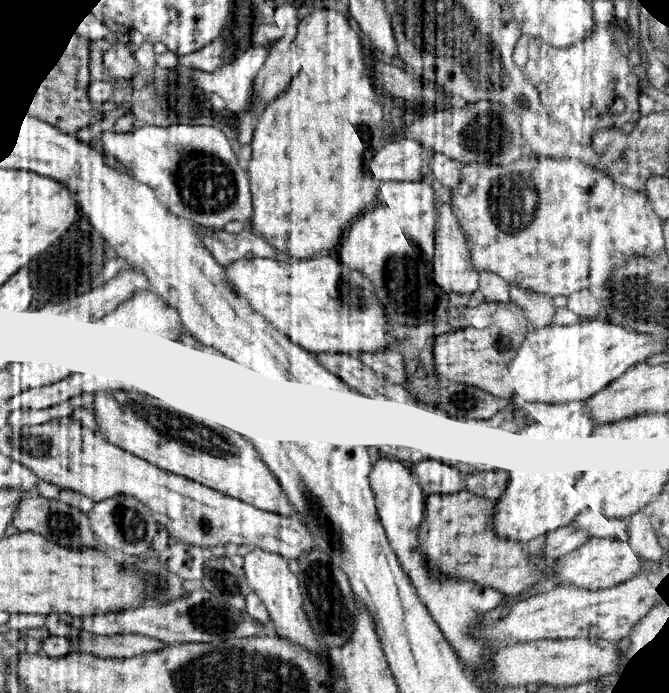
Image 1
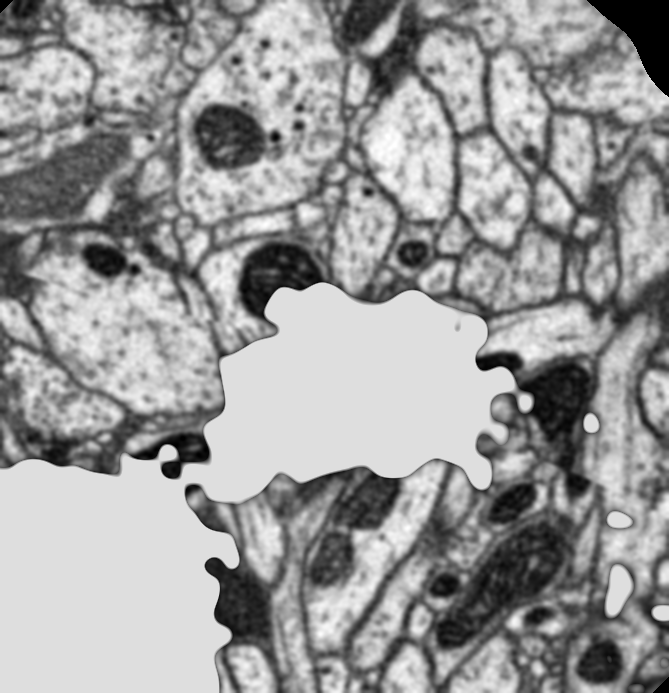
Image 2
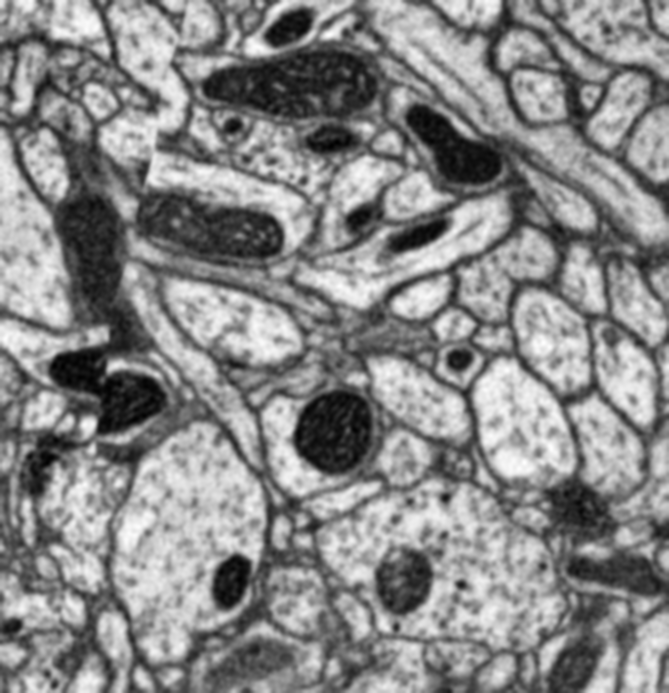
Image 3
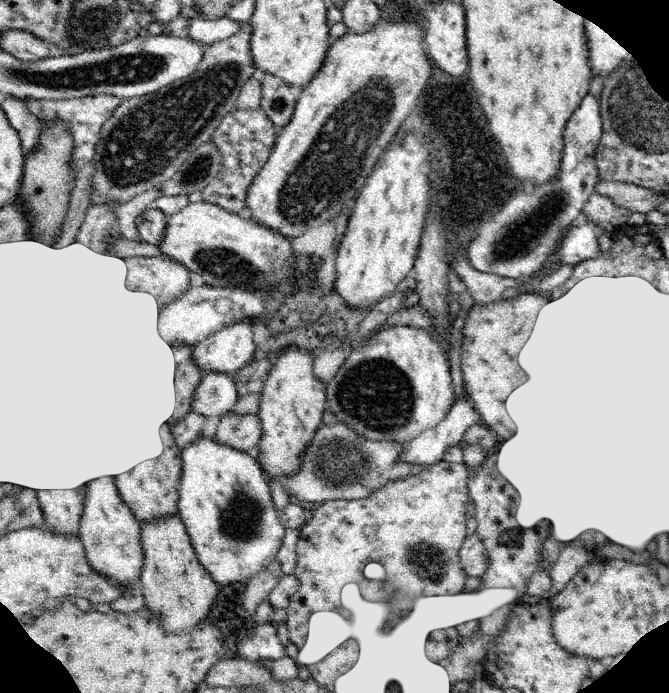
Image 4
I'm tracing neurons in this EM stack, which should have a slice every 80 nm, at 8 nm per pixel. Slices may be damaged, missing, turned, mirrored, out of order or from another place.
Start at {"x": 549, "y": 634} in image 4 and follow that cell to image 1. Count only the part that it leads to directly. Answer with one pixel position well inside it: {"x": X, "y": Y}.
{"x": 573, "y": 82}

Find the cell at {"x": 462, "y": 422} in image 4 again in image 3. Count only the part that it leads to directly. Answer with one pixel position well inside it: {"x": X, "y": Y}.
{"x": 331, "y": 504}

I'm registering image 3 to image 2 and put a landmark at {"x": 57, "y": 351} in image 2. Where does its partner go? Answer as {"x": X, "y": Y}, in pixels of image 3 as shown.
{"x": 123, "y": 563}

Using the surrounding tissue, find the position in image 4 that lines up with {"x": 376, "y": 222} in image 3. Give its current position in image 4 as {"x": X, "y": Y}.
{"x": 207, "y": 271}

